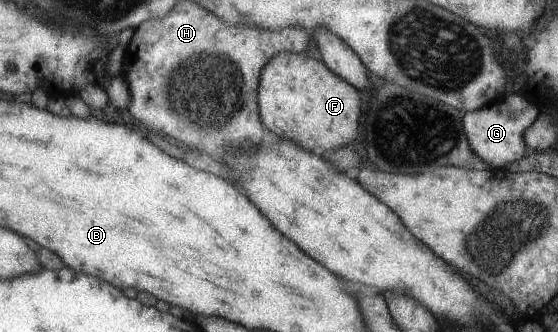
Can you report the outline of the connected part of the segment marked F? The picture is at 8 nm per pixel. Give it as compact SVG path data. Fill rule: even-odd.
M278 53L268 61L259 78L258 108L259 117L272 134L290 138L314 152L356 142L360 122L364 122L364 94L332 74L320 58L303 53Z

